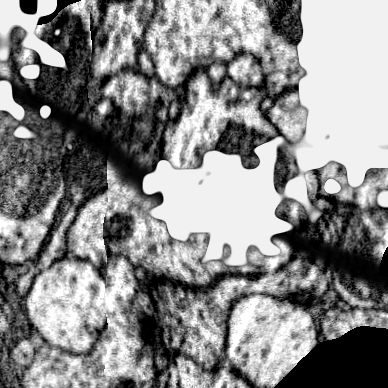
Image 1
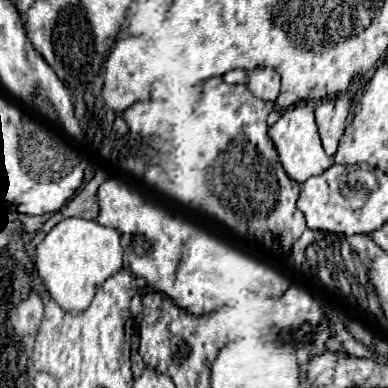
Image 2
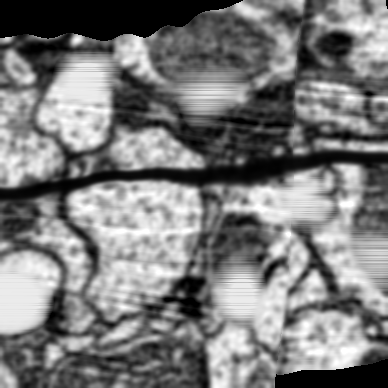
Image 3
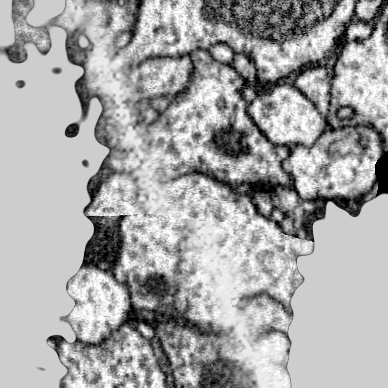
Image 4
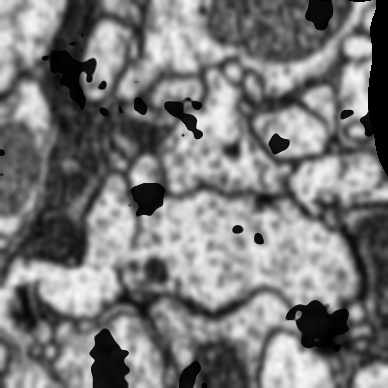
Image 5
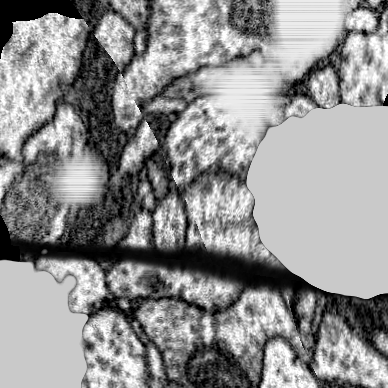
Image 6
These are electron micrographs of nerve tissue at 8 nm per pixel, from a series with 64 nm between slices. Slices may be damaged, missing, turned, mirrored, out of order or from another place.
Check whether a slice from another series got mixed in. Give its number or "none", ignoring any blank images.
none

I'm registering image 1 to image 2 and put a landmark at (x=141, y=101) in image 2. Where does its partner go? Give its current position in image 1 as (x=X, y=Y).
(x=129, y=71)

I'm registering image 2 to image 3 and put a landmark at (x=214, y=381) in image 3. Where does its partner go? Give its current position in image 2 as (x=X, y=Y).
(x=342, y=225)

